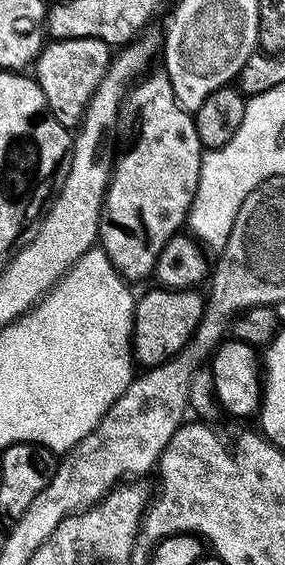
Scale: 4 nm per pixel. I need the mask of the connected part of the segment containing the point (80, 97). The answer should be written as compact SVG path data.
M94 37L52 39L45 42L36 56L34 78L46 97L46 105L50 105L50 113L58 117L58 125L69 129L79 128L84 121L90 97L94 89L98 89L113 58L113 48L109 47L106 41Z

